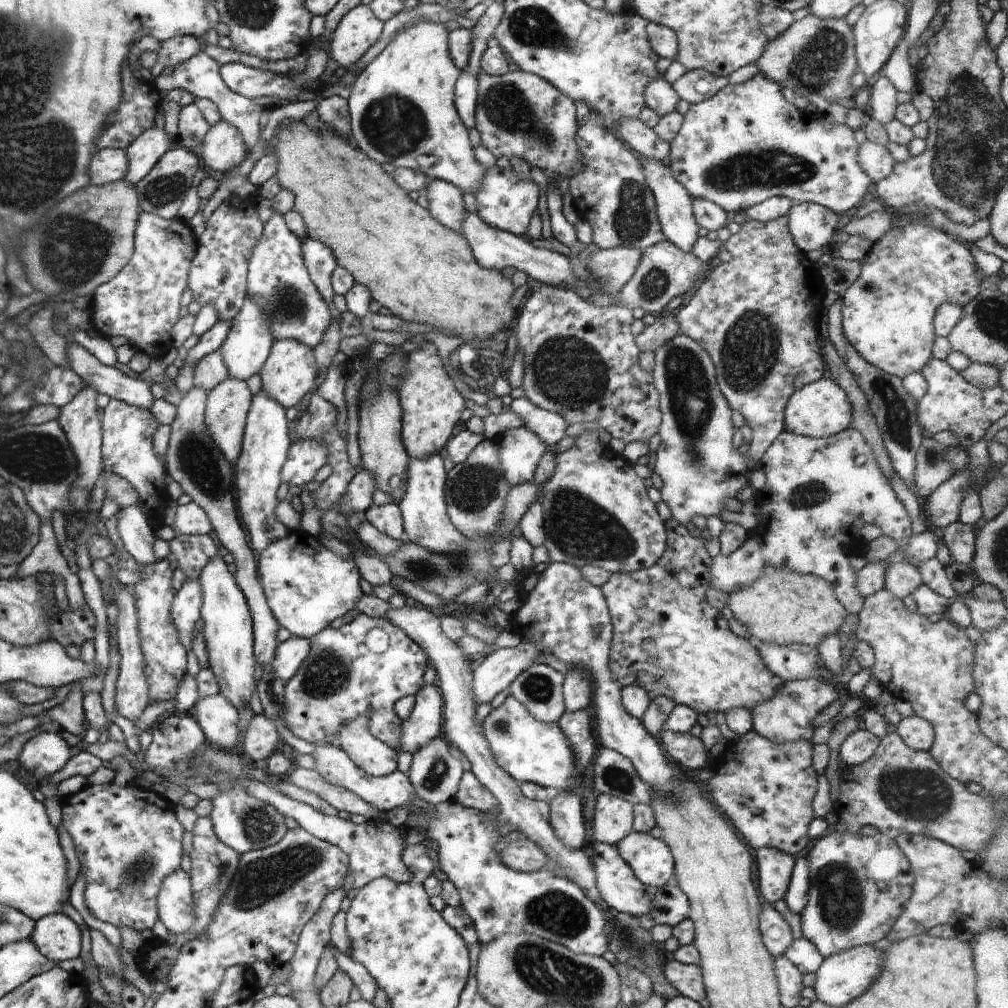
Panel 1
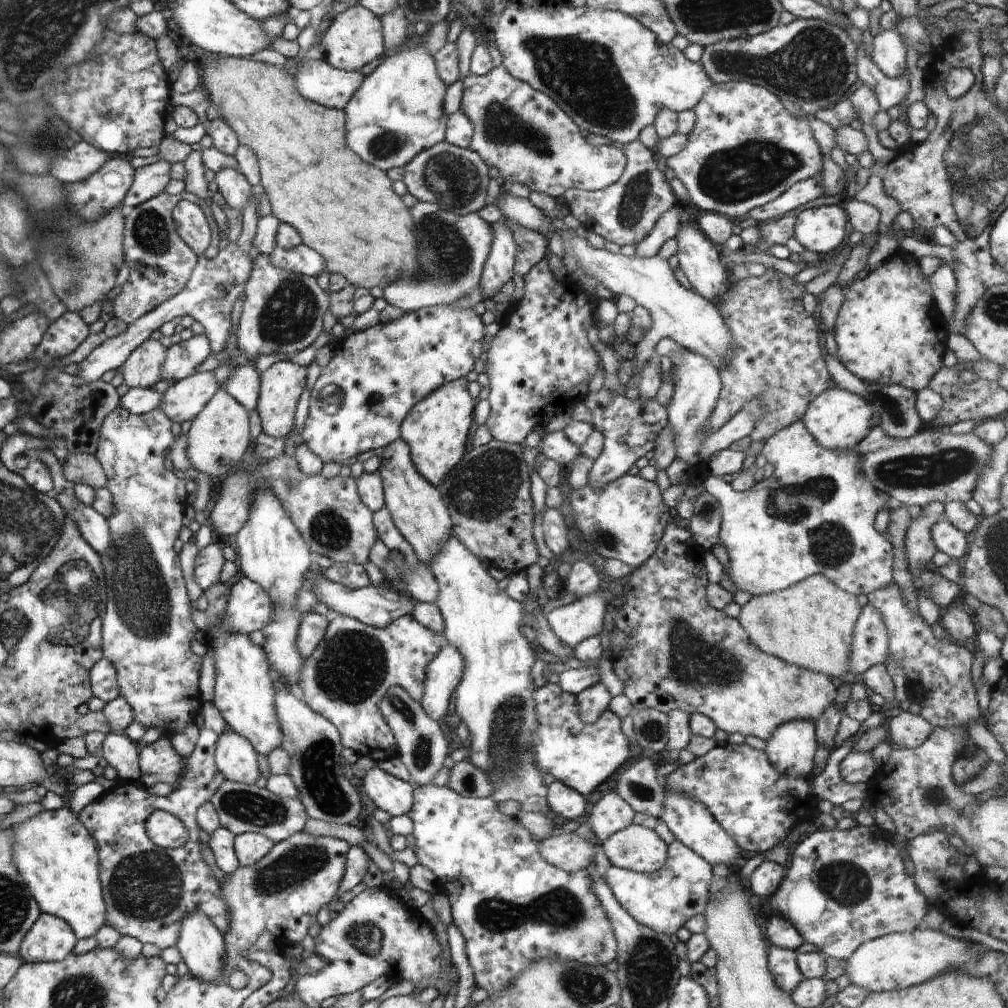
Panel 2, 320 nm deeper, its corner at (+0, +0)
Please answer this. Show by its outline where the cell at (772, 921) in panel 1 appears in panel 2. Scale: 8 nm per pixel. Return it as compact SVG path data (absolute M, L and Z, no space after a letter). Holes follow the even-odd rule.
M774 945L768 946L767 949L768 970L776 986L790 996L804 979L797 965L797 953Z

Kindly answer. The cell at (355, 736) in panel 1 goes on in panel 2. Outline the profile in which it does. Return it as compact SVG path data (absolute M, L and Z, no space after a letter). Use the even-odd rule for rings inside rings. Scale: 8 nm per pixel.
M378 766L364 772L364 778L360 779L365 788L366 796L372 799L377 808L388 812L390 816L409 814L414 799L414 786L398 779L380 769Z

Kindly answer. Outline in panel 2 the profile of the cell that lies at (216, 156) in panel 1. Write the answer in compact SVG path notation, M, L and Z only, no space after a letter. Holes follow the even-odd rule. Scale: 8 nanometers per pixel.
M224 169L215 174L215 180L225 203L242 213L252 194L246 177L238 169Z

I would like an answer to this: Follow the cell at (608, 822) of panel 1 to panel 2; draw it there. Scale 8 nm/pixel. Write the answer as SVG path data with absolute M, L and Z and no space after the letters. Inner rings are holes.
M616 790L602 796L589 808L591 810L589 810L588 825L600 842L611 837L615 832L628 828L633 823L636 813Z

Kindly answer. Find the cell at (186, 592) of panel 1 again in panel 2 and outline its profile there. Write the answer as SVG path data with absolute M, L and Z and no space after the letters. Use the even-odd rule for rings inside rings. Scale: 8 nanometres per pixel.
M217 538L198 551L195 559L194 576L202 590L219 582L219 576L225 562Z

